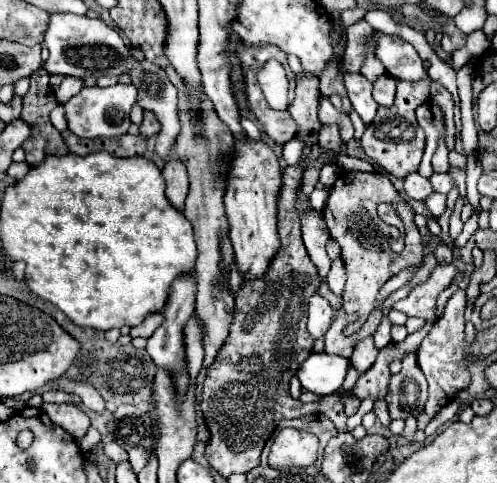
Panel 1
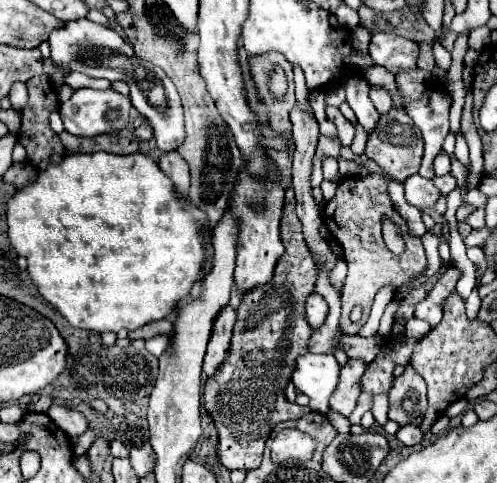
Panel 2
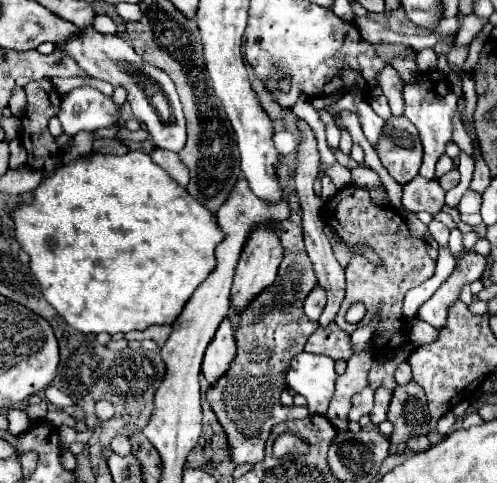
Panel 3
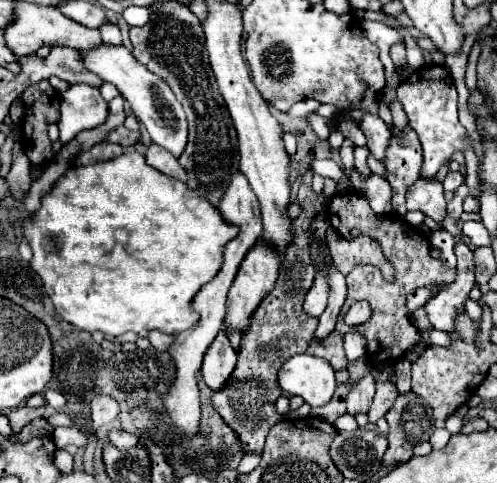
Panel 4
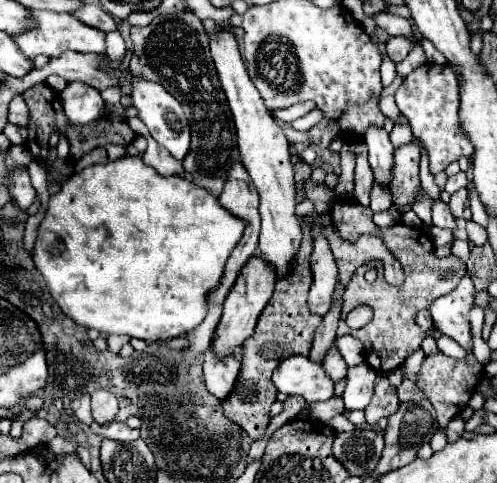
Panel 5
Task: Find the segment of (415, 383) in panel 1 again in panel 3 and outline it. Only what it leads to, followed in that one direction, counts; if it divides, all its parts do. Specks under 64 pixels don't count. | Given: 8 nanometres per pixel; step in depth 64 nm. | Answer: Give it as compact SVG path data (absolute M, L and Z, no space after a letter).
M410 380L408 384L398 384L394 388L388 420L394 424L394 432L390 436L390 452L402 452L406 448L406 438L412 434L426 434L428 402L420 384Z

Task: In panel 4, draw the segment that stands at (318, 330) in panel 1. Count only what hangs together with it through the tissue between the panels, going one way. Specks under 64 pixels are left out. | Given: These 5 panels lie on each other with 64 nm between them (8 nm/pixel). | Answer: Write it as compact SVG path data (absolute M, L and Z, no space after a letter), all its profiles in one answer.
M316 272L316 282L304 300L304 312L318 318L324 312L326 304L328 304L328 282L320 272Z

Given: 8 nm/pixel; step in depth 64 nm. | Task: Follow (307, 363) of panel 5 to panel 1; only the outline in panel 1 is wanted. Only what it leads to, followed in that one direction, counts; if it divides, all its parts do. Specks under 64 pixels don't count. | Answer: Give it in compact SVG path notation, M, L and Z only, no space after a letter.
M312 352L308 360L300 364L296 376L302 388L318 396L326 396L344 384L350 366L352 362L346 356L328 354L328 352Z

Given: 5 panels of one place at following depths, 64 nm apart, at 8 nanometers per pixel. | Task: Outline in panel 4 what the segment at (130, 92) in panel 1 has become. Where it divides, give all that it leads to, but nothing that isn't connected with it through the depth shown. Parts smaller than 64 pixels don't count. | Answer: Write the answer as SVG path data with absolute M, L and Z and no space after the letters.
M74 84L62 94L60 102L60 142L66 144L80 130L98 128L108 118L108 102L100 90L88 84Z

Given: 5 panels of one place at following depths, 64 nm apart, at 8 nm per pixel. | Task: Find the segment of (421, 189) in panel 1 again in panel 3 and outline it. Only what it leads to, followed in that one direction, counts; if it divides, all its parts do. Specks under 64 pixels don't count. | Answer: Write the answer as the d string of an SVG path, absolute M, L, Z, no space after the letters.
M416 176L408 184L404 184L402 204L406 210L412 212L426 210L430 214L436 214L444 206L444 190L440 188L438 180L426 180L422 176Z

